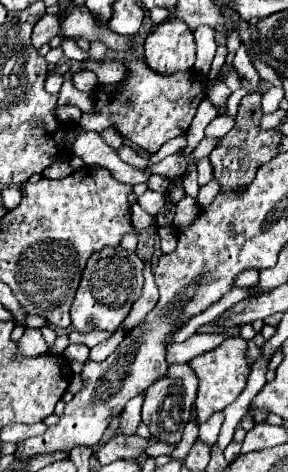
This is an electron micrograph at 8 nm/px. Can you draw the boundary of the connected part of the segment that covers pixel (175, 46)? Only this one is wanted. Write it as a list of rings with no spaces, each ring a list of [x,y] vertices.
[[[168,20],[156,26],[144,42],[146,64],[158,74],[186,72],[196,62],[196,44],[192,30],[180,20]]]

